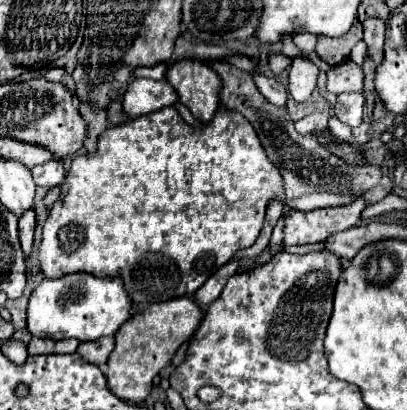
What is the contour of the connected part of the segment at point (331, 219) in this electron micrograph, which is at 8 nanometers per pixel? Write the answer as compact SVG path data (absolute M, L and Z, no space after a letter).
M361 196L347 206L317 208L311 212L287 210L283 242L285 246L323 242L327 236L335 232L353 228L359 222L359 214L365 206L367 206L367 200Z

